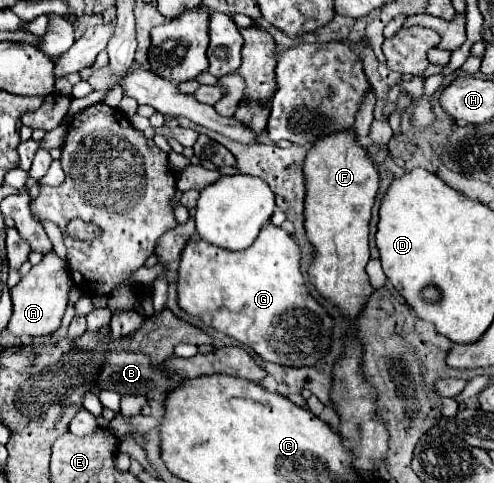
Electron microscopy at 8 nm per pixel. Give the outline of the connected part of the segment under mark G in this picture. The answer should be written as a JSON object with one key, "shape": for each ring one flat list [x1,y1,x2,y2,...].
{"shape":[[271,223,261,229,257,239,245,251,227,251,207,241,201,241,199,237,193,237,181,253,177,281,179,305,187,313,201,317,211,327,251,347,265,361,279,363,285,367,313,367,331,349,331,329,335,321,309,293,299,263,301,247,283,227,275,227]]}

